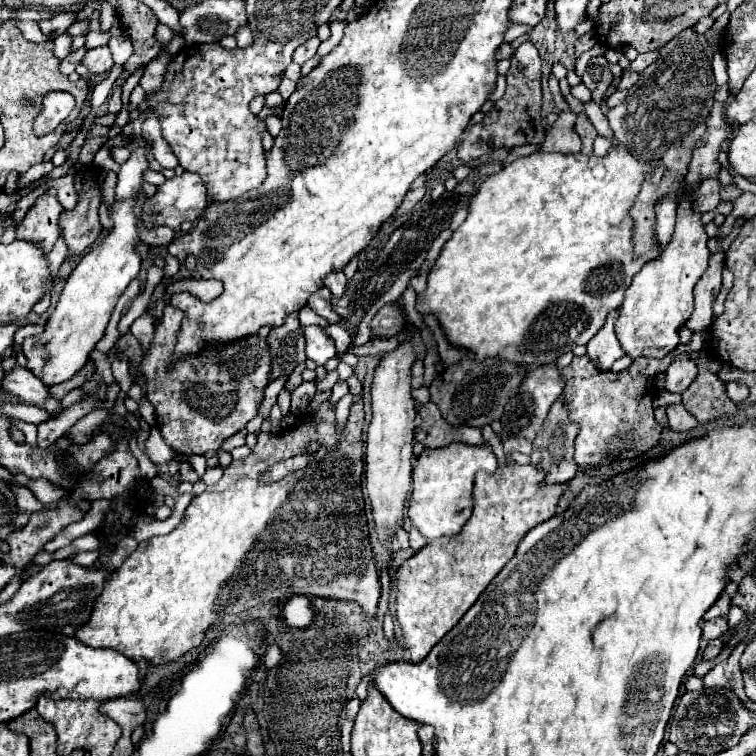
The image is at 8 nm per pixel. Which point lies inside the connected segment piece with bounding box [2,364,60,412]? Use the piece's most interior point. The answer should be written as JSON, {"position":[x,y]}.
{"position":[20,381]}

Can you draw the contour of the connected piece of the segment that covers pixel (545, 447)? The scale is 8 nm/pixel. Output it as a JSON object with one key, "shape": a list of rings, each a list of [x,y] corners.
{"shape":[[[560,396],[532,442],[532,464],[554,464],[548,466],[546,484],[564,484],[574,478],[578,468],[574,462],[574,438],[578,430],[580,426],[570,420],[568,408]]]}

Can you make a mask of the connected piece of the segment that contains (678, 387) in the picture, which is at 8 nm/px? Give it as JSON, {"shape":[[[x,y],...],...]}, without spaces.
{"shape":[[[688,352],[678,354],[666,370],[666,390],[668,392],[684,392],[696,378],[696,362],[688,356]]]}

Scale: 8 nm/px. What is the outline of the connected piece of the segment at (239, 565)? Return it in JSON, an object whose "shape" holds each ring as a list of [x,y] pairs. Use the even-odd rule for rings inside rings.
{"shape":[[[328,400],[321,404],[314,411],[314,414],[310,414],[308,420],[302,426],[298,426],[298,428],[294,428],[290,432],[282,432],[278,436],[270,436],[270,434],[264,434],[264,432],[258,434],[258,444],[252,448],[250,456],[246,456],[244,460],[232,460],[230,466],[224,470],[224,476],[220,478],[218,484],[208,486],[200,496],[194,496],[194,500],[186,508],[186,514],[184,514],[180,526],[176,530],[172,530],[166,536],[154,536],[154,538],[138,544],[136,552],[132,552],[122,562],[122,566],[104,584],[102,594],[94,602],[90,620],[82,626],[82,630],[76,630],[76,638],[80,642],[84,642],[86,646],[92,646],[92,648],[114,648],[114,650],[122,652],[126,658],[130,658],[134,662],[146,660],[150,666],[160,666],[160,664],[174,662],[174,660],[182,658],[184,654],[188,654],[192,648],[200,646],[204,642],[206,630],[212,624],[220,622],[226,614],[240,614],[240,612],[250,610],[250,608],[254,608],[254,606],[258,606],[262,602],[290,598],[294,594],[354,600],[354,602],[358,602],[362,606],[362,610],[368,616],[374,616],[376,614],[376,608],[378,608],[378,598],[380,598],[380,582],[378,582],[378,570],[376,570],[376,562],[374,562],[374,554],[372,554],[372,546],[370,546],[368,520],[366,520],[366,512],[364,512],[364,496],[362,496],[362,488],[360,488],[362,468],[364,468],[364,408],[362,408],[362,402],[354,402],[352,404],[348,424],[344,426],[342,432],[336,430],[335,407]],[[312,440],[316,440],[316,442],[322,444],[322,448],[318,452],[306,452],[304,450],[304,446],[310,444]],[[296,454],[308,454],[308,456],[312,456],[316,460],[314,466],[306,466],[306,470],[298,470],[298,472],[286,476],[284,480],[280,480],[278,484],[266,484],[266,486],[262,486],[258,482],[260,472],[264,472],[270,464],[282,462],[282,460],[292,458]]]}

